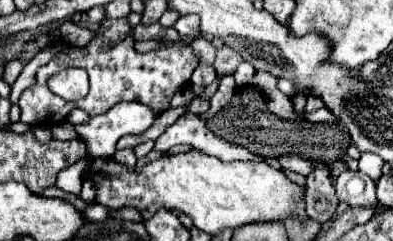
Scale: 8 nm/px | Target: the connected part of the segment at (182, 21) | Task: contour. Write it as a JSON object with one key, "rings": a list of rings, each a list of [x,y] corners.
{"rings":[[[181,16],[175,24],[175,30],[181,34],[181,36],[199,36],[201,30],[199,30],[199,18],[197,16]]]}

